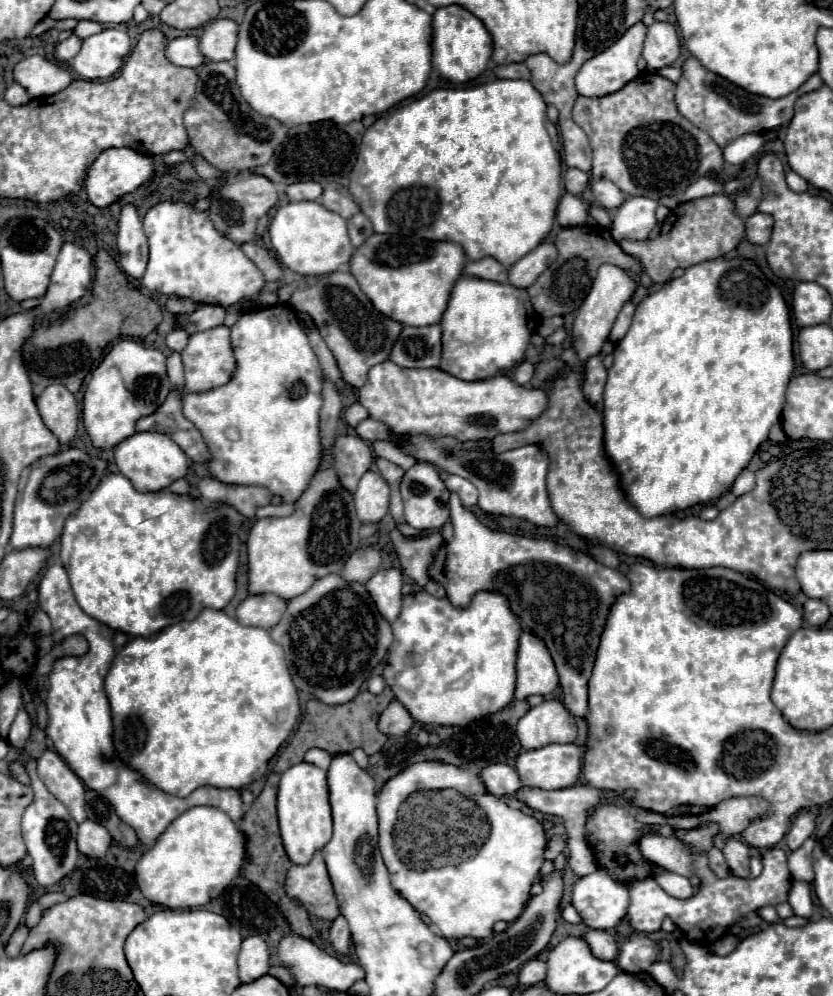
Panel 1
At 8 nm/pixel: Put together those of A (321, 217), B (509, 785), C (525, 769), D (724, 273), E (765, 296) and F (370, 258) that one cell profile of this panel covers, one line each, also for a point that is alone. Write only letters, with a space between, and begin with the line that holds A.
A
B
C
D E
F

